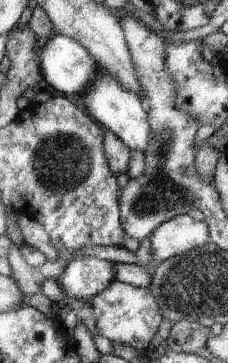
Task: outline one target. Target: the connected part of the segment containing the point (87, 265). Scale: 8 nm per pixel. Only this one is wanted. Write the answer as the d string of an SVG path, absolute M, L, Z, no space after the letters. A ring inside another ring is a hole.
M95 256L72 259L56 279L69 298L88 300L115 281L115 263Z

